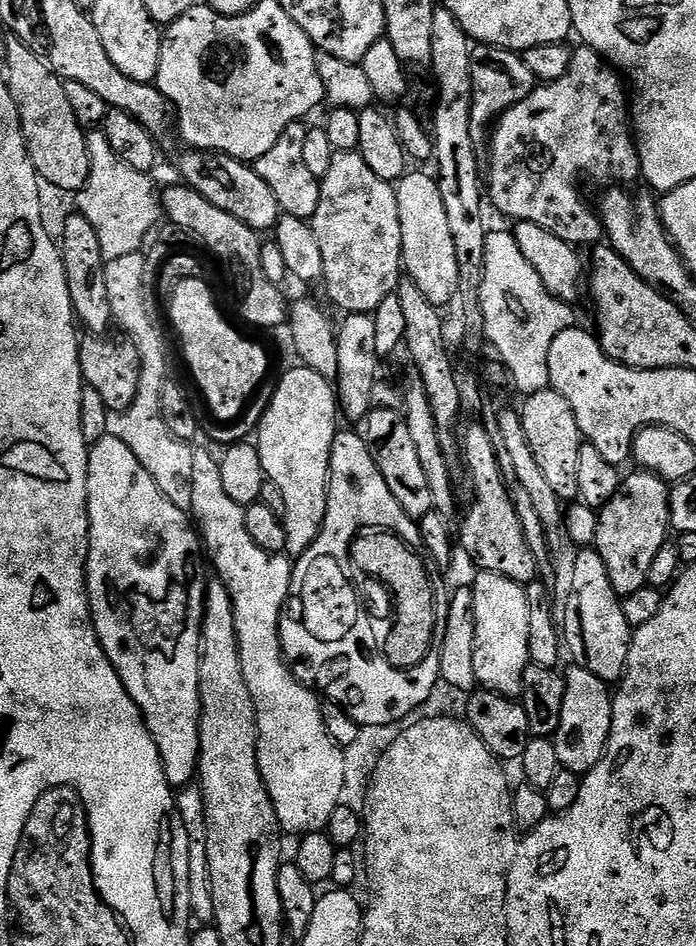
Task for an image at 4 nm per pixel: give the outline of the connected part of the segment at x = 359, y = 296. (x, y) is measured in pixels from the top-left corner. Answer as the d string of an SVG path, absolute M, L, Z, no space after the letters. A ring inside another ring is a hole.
M359 151L334 154L330 170L326 170L321 179L318 210L314 210L310 223L314 230L314 238L318 238L318 246L322 250L322 287L328 291L329 298L341 308L341 313L371 314L378 306L382 306L387 296L397 291L402 277L404 247L396 190L389 181L378 178L378 174L374 174L370 166L366 166L366 158L362 158Z

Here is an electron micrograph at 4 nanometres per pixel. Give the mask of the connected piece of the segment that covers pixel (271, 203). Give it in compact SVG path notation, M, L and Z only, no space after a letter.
M184 150L178 159L178 167L180 179L187 187L198 190L206 202L214 202L214 206L218 206L218 210L226 210L226 214L234 214L238 222L256 229L257 233L264 234L267 228L269 231L279 224L282 213L278 198L274 198L270 186L258 178L255 167L245 161L225 156L222 152Z

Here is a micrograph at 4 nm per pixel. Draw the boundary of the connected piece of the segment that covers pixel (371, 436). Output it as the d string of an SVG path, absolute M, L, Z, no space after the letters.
M373 407L362 424L362 435L372 450L372 457L386 478L386 486L390 486L390 494L398 498L398 506L407 516L419 518L432 511L430 498L430 482L426 482L426 474L422 471L422 461L418 458L418 449L410 439L410 429L403 411L392 408Z

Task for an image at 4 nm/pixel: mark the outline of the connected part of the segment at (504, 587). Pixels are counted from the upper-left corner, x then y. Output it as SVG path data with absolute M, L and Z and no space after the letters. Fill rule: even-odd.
M491 570L475 573L476 581L470 584L474 594L474 674L481 689L498 692L501 696L516 698L524 690L524 671L528 665L528 633L530 610L525 585L514 582Z

